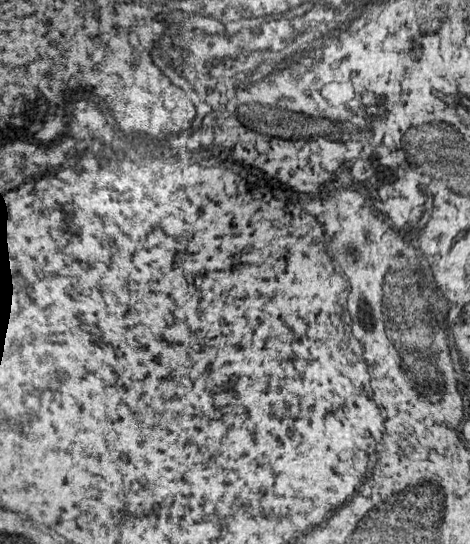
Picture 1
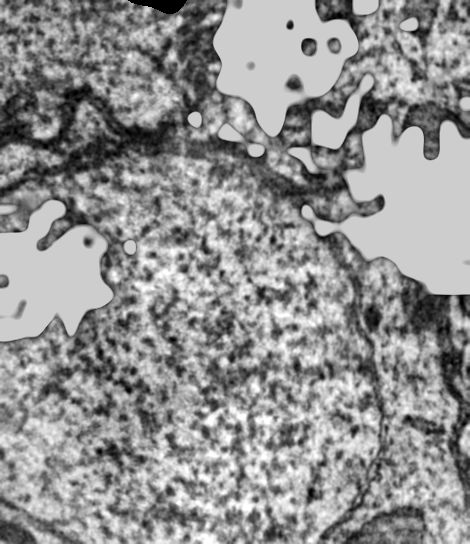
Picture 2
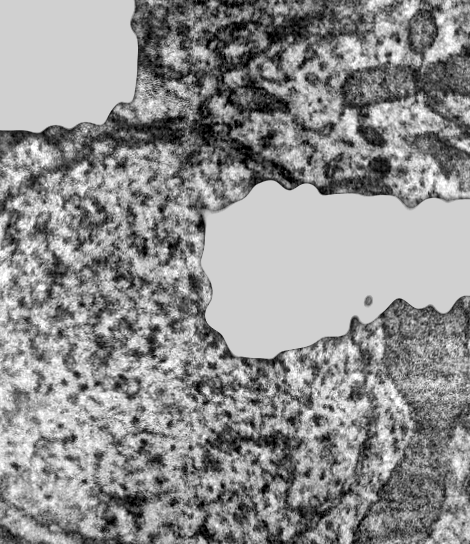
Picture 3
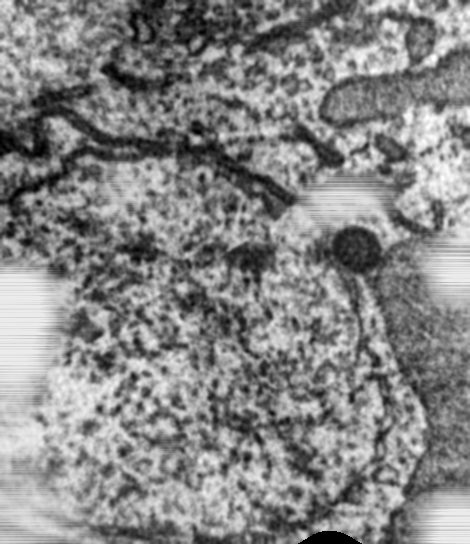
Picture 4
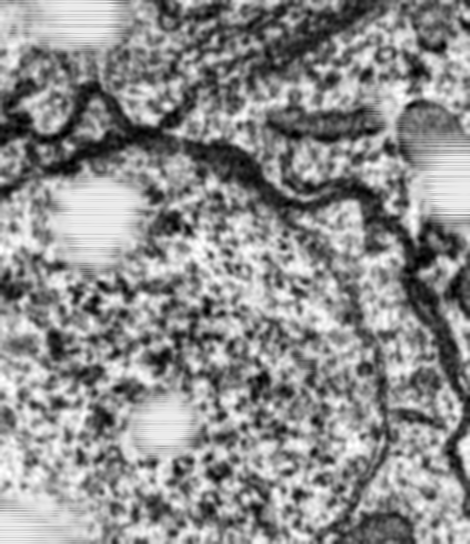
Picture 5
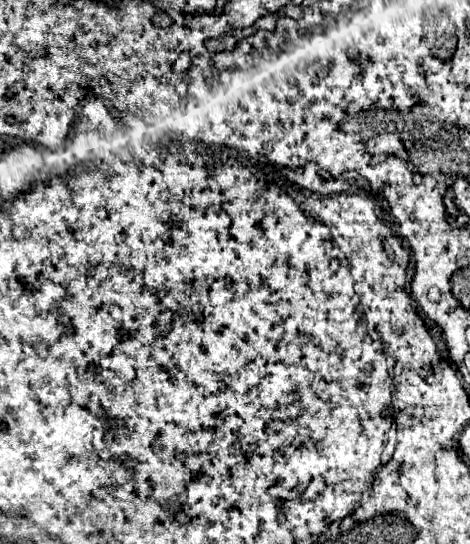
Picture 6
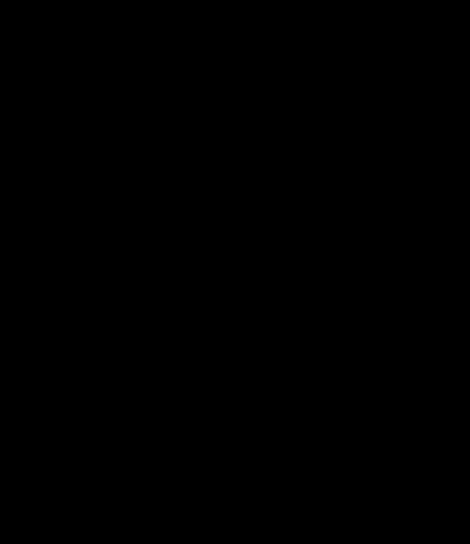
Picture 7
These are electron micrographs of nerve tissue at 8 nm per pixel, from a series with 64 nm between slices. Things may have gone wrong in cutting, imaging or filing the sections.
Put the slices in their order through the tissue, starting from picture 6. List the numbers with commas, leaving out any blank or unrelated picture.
6, 5, 2, 1, 3, 4

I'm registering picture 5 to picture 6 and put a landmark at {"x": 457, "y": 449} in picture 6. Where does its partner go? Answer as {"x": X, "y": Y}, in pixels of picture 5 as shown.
{"x": 449, "y": 455}

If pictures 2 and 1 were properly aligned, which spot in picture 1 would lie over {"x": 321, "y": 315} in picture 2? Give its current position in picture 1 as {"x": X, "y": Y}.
{"x": 317, "y": 313}

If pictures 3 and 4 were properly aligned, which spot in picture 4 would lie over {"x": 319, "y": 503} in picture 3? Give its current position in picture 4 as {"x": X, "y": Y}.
{"x": 333, "y": 492}

